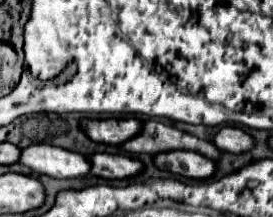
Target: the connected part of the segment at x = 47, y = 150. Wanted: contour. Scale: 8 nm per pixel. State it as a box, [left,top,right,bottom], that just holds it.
[19,143,89,179]

